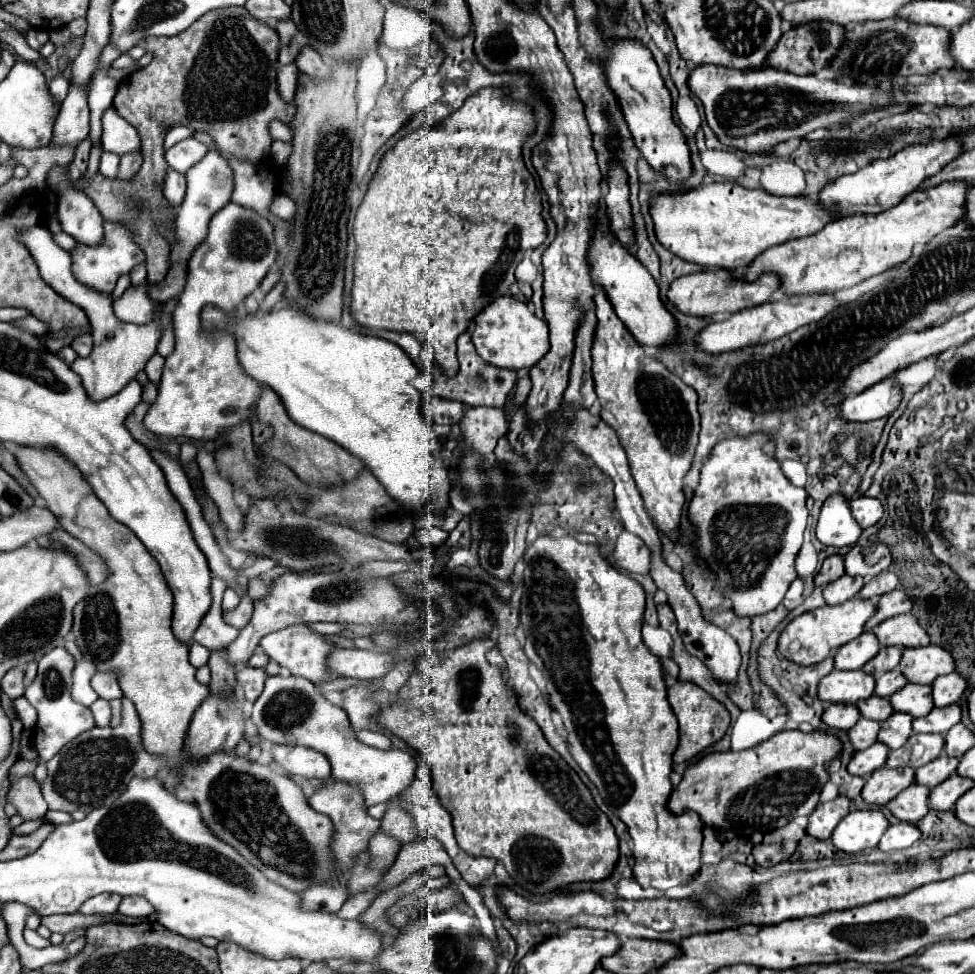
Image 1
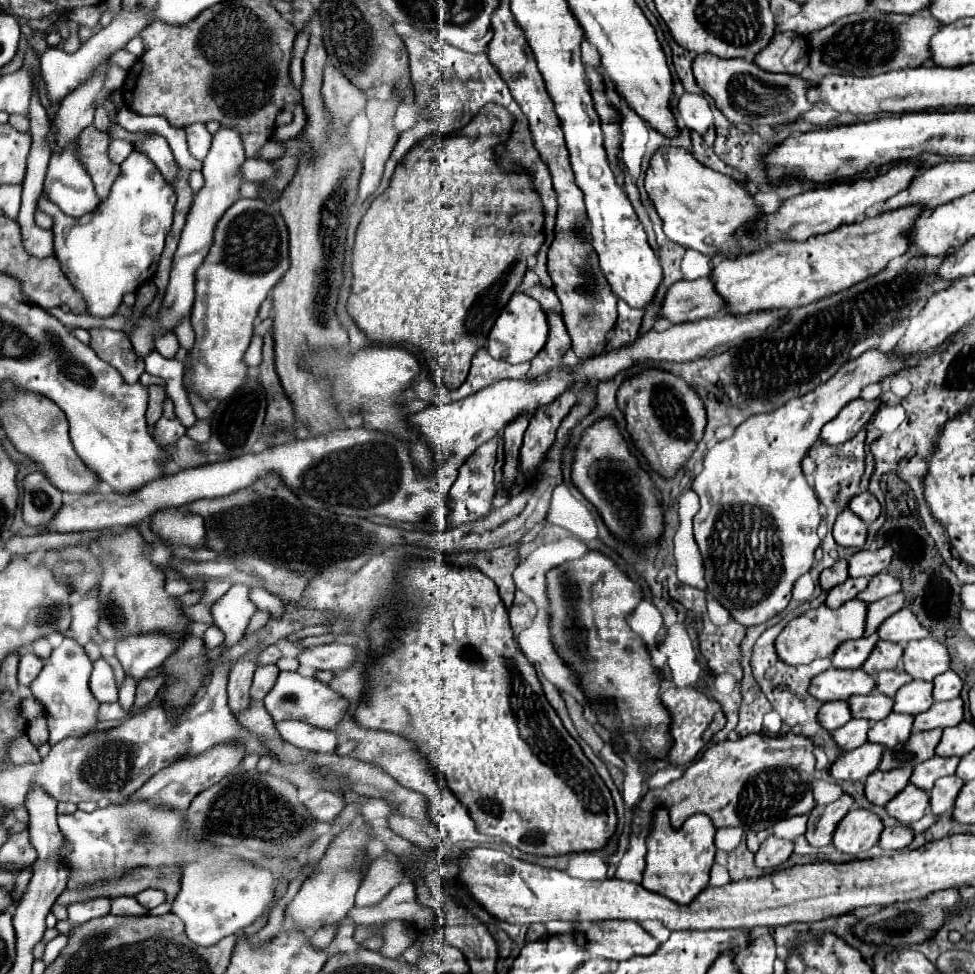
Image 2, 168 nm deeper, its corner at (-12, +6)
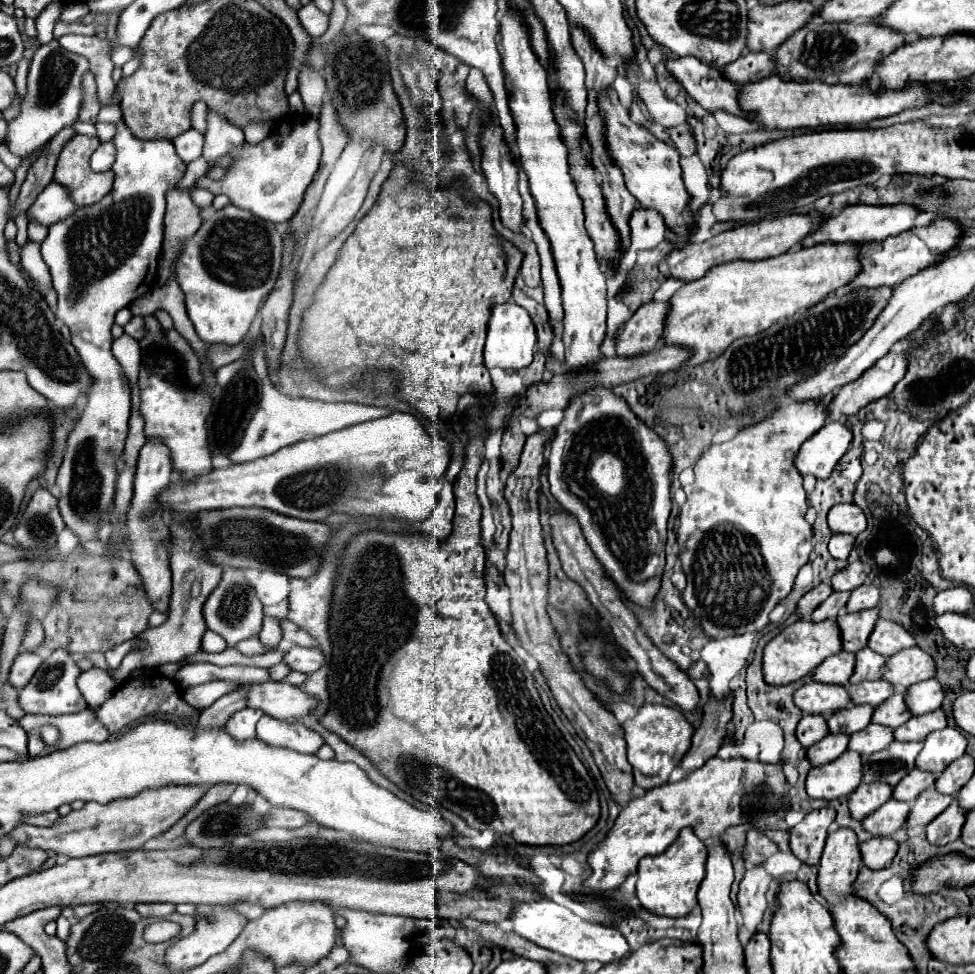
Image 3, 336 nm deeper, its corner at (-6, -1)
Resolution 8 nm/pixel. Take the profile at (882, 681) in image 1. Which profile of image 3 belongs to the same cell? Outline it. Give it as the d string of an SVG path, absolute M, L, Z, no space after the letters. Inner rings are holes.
M886 679L862 681L858 685L850 685L850 693L852 693L852 703L858 703L858 705L868 703L878 707L882 701L886 701L894 693L894 687Z

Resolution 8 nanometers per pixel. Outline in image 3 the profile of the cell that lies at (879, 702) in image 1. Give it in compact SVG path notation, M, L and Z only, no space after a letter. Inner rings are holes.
M850 705L848 709L844 707L828 719L830 733L852 735L856 731L862 731L872 721L872 713L874 713L874 707L868 707L868 705Z

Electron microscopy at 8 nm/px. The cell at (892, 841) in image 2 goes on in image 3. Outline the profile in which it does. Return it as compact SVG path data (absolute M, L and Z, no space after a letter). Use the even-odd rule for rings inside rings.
M872 837L860 843L862 863L868 865L870 869L888 867L896 857L896 851L898 851L898 843L892 837Z

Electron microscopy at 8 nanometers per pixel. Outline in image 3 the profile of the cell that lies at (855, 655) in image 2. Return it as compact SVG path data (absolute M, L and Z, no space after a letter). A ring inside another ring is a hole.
M840 651L832 657L828 657L816 671L814 679L820 683L834 683L834 685L846 685L854 671L854 655Z

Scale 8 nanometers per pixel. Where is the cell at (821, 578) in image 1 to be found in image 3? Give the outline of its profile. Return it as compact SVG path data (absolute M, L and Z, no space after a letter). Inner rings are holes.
M822 581L820 585L812 587L812 589L798 601L798 613L804 615L804 617L810 617L812 611L814 611L828 595L832 595L832 585Z

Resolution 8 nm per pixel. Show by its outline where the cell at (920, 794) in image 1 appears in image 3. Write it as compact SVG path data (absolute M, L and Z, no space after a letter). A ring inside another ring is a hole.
M890 799L888 803L884 803L884 807L876 809L874 815L868 815L868 819L864 819L864 829L872 835L892 835L900 827L904 827L904 823L908 821L908 811L908 803Z

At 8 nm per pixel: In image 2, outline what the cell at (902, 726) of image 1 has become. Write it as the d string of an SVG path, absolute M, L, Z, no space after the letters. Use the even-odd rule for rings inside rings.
M892 712L868 730L868 742L882 744L886 748L902 744L902 742L906 742L906 736L910 736L910 732L912 732L912 722L914 722L912 716Z

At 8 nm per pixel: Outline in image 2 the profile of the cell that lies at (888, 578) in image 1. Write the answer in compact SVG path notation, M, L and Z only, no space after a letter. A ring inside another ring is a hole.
M880 572L878 576L870 578L866 590L862 590L856 598L870 604L874 600L880 600L884 596L890 596L890 594L896 594L900 590L900 580L888 572Z

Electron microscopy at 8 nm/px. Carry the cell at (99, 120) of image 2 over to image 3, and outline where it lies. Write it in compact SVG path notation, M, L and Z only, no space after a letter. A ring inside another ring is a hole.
M86 73L82 79L82 87L84 87L84 99L82 99L82 107L78 113L78 121L86 121L86 123L96 123L98 111L100 111L100 103L96 97L96 83L94 83L94 75Z

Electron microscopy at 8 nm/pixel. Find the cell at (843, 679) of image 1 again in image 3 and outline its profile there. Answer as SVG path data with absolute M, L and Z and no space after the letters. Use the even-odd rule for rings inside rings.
M806 683L794 693L794 703L802 713L832 715L840 707L848 707L850 693L844 685L826 685L826 683Z

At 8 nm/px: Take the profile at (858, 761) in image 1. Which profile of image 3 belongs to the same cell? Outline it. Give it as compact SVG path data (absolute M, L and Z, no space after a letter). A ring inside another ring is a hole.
M846 751L832 763L812 767L806 777L806 791L812 799L836 799L852 793L862 781L862 757Z

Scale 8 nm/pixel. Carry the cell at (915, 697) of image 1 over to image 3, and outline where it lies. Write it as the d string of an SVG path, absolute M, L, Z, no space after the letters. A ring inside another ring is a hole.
M900 689L890 699L886 699L880 707L876 707L872 715L872 723L880 723L890 729L896 729L904 725L904 721L908 721L910 717L912 713L908 711L908 707L904 707L904 689Z

